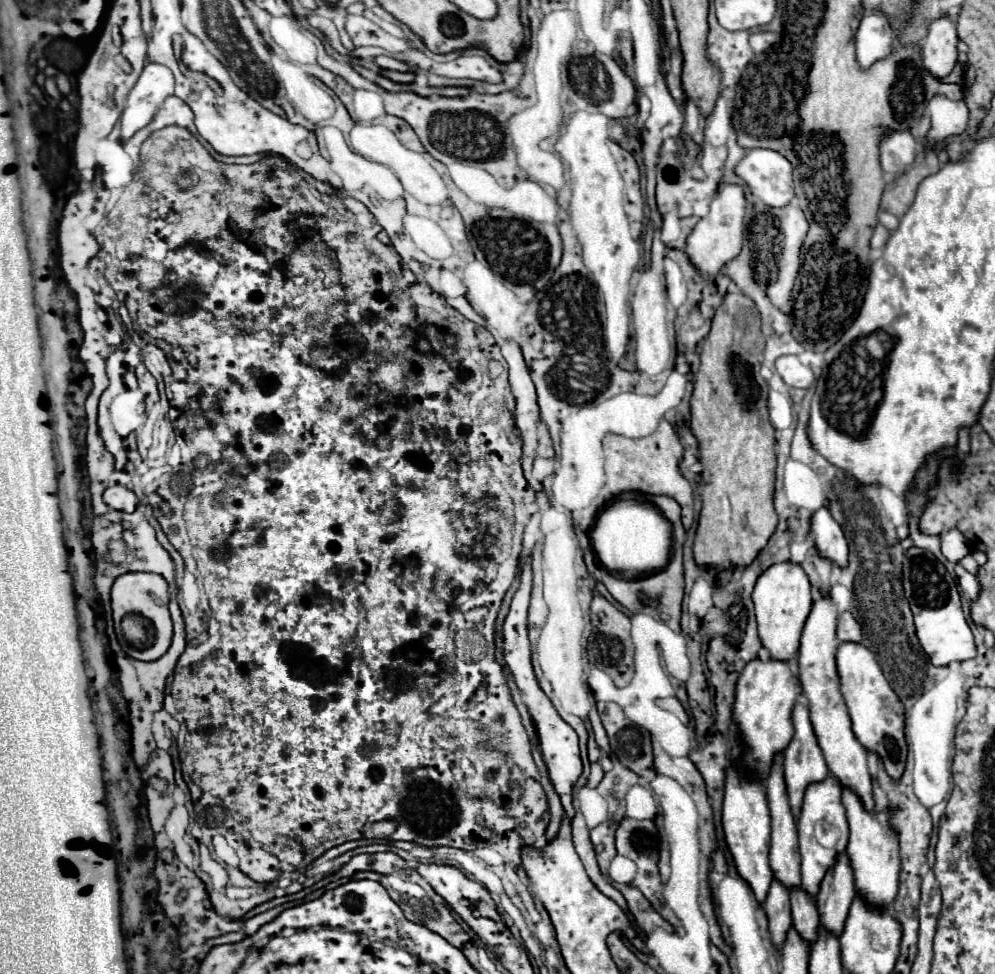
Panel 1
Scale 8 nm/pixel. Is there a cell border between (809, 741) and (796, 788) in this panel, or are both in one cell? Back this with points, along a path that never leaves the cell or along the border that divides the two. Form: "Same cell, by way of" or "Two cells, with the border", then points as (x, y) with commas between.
Same cell, by way of (800, 775)

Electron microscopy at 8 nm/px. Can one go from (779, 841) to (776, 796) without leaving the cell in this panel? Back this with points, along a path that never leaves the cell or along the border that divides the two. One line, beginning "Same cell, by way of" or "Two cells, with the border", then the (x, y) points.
Same cell, by way of (778, 819)

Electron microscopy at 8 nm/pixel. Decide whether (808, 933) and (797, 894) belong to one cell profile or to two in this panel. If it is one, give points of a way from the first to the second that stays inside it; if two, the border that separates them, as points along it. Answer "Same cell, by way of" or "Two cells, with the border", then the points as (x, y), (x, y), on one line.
Same cell, by way of (810, 914)

